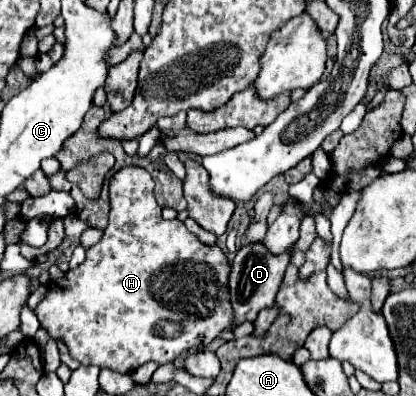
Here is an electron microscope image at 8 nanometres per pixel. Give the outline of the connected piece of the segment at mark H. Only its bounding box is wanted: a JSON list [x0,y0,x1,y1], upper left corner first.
[34,167,232,375]

